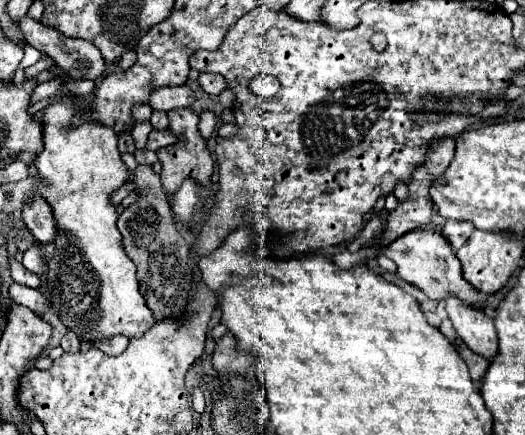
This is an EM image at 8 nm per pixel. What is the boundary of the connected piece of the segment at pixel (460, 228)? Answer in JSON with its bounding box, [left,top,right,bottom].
[443,220,475,250]

